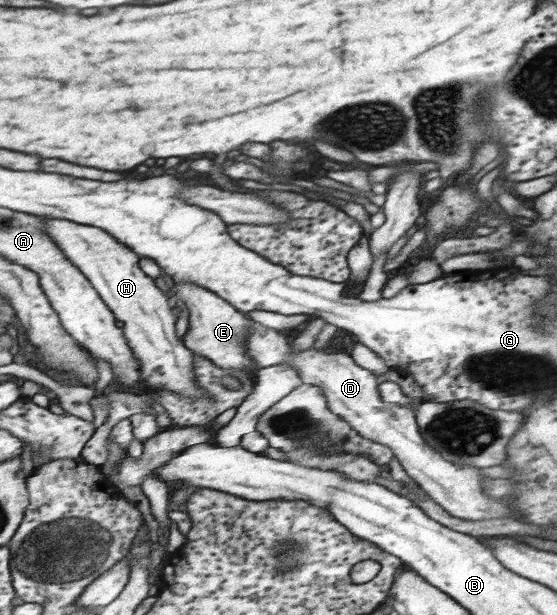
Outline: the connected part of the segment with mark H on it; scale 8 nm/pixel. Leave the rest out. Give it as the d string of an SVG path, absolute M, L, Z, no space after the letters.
M42 217L42 227L45 234L49 235L63 254L90 279L93 287L102 295L105 303L114 311L116 319L124 329L127 341L139 358L142 367L143 381L146 383L146 390L157 391L159 388L169 388L179 394L185 394L191 398L203 398L209 393L205 393L203 387L199 387L199 381L195 379L195 354L184 343L184 339L177 337L174 307L166 292L161 291L155 280L143 271L140 267L141 257L127 245L119 242L110 232L102 228L93 227L86 224L74 223L67 219L54 219L53 217Z

